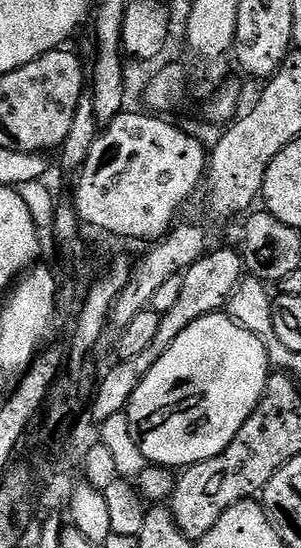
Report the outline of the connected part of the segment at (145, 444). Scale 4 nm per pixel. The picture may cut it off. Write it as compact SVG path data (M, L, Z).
M219 312L200 316L196 324L188 324L176 340L172 340L172 348L152 364L152 372L140 380L140 388L132 396L124 413L128 416L132 436L136 436L136 444L140 444L140 452L144 452L147 463L167 468L185 468L192 464L200 464L204 460L212 460L212 456L220 456L228 444L244 428L248 416L260 404L266 382L272 373L272 359L268 356L266 345L248 328L234 321L229 313Z

